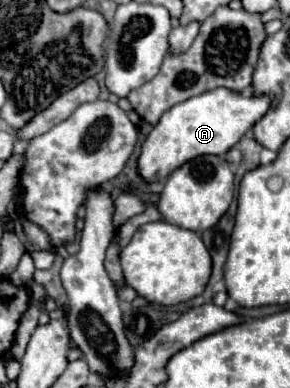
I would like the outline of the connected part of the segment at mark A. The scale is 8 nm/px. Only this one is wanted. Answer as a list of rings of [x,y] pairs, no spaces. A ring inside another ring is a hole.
[[[211,89],[207,93],[195,95],[179,105],[173,105],[163,113],[161,121],[147,135],[141,155],[139,155],[139,173],[147,181],[157,181],[173,173],[179,165],[199,157],[199,155],[223,155],[267,113],[271,107],[271,95],[251,95],[235,93],[231,89]]]

